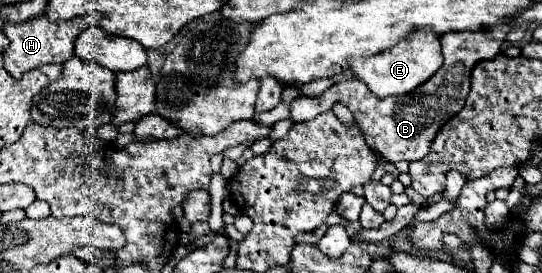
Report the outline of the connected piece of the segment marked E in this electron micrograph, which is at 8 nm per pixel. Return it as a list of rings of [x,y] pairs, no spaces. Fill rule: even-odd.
[[[423,28],[411,32],[405,40],[401,40],[389,50],[383,50],[371,58],[351,60],[349,68],[357,74],[359,80],[363,80],[369,86],[373,94],[377,94],[379,98],[387,98],[387,96],[401,96],[415,90],[417,86],[427,82],[441,66],[443,66],[441,38],[431,28]]]

